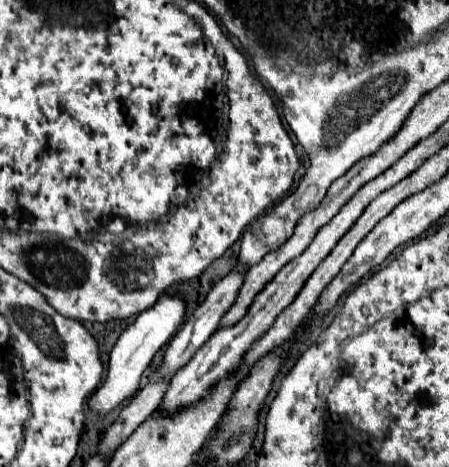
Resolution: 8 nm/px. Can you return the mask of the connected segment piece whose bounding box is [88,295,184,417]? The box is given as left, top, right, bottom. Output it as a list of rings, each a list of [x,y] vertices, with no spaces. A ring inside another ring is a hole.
[[[162,295],[160,301],[154,307],[140,313],[136,317],[136,321],[122,331],[122,335],[118,337],[114,349],[110,351],[106,381],[90,397],[88,405],[90,405],[92,413],[96,413],[100,417],[108,415],[110,411],[114,411],[120,403],[124,403],[138,389],[138,383],[140,383],[140,377],[142,377],[144,369],[148,367],[148,363],[156,355],[156,351],[170,341],[170,337],[174,335],[174,331],[182,323],[182,317],[184,317],[184,301],[178,299],[176,295]]]

